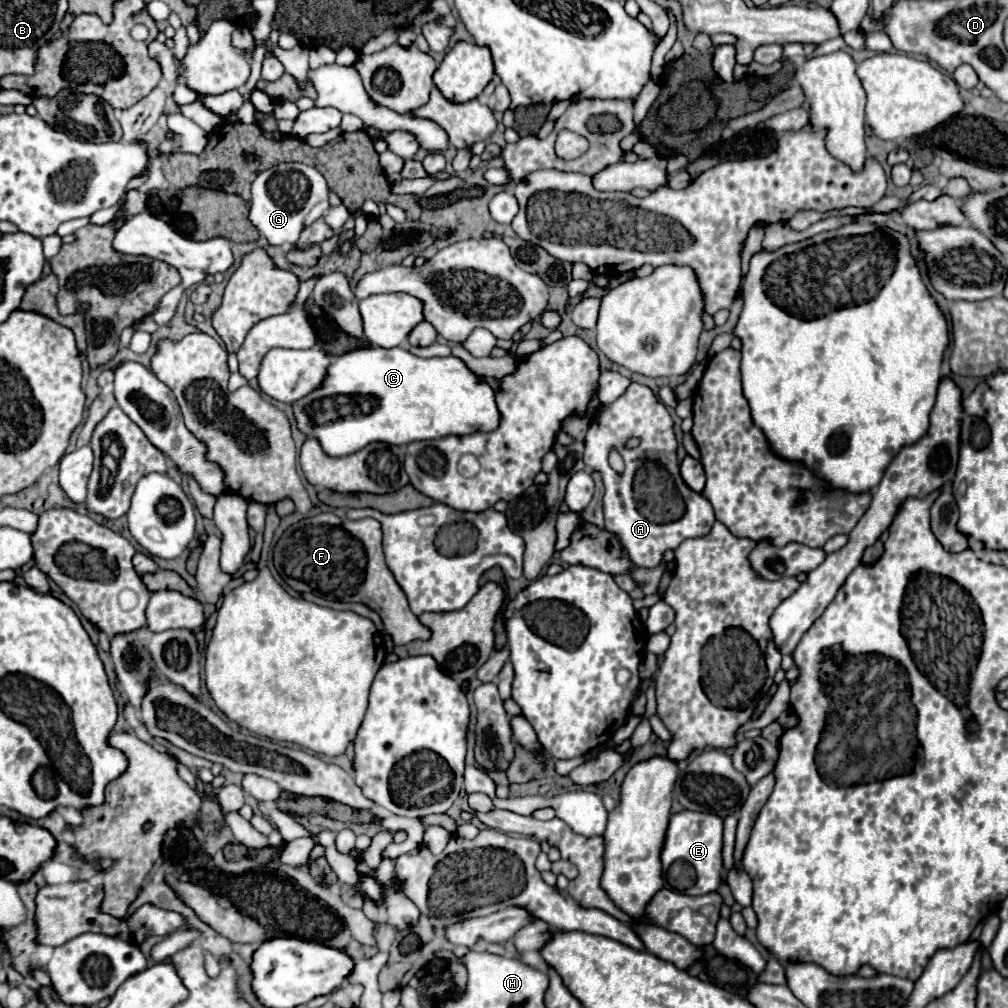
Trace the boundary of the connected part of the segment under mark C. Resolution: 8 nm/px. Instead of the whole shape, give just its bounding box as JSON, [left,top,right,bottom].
[292,346,500,458]

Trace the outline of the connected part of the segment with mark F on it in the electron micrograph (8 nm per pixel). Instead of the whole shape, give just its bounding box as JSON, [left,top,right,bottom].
[274,514,430,644]

